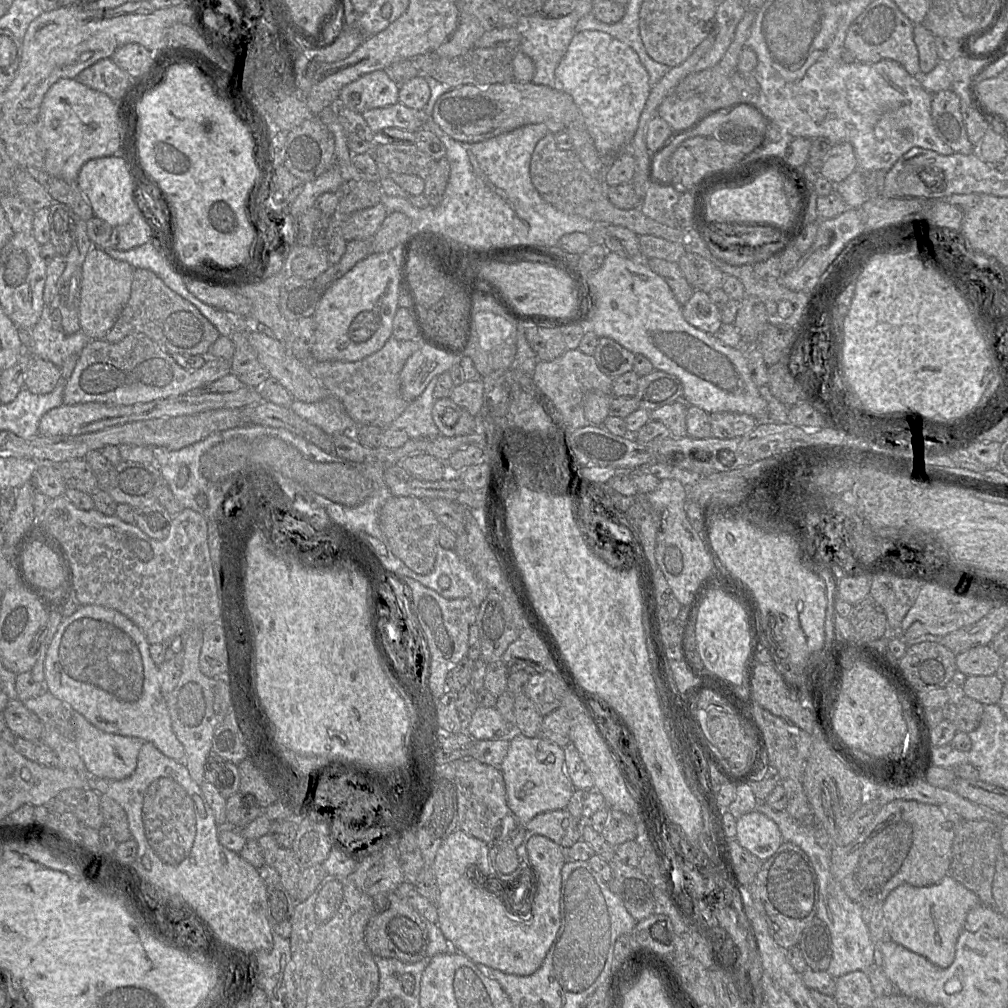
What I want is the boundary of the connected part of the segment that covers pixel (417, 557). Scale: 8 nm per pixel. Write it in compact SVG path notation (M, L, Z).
M391 496L380 510L379 524L393 554L408 568L421 575L432 572L442 525L426 501L414 496Z

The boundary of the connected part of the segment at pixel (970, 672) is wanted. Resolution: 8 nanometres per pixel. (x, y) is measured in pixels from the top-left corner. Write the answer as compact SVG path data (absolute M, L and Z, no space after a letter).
M990 645L976 646L956 655L956 669L967 677L1000 675L1002 660Z

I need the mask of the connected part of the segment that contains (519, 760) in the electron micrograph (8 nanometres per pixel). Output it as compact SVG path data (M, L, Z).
M512 733L507 754L499 769L504 781L507 806L522 823L544 812L566 809L575 790L565 771L563 748L540 737L529 738Z

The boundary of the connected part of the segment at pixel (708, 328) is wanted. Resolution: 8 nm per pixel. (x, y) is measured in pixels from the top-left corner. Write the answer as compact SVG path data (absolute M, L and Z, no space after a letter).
M694 290L683 305L683 316L692 326L709 334L715 334L722 325L720 309L711 301L708 293L701 290Z

